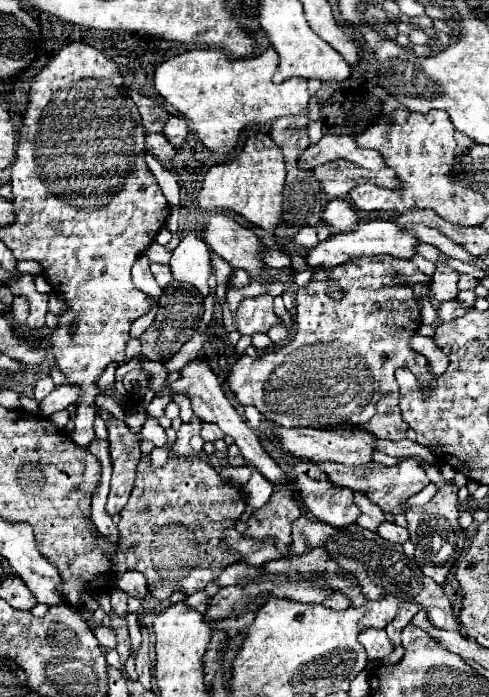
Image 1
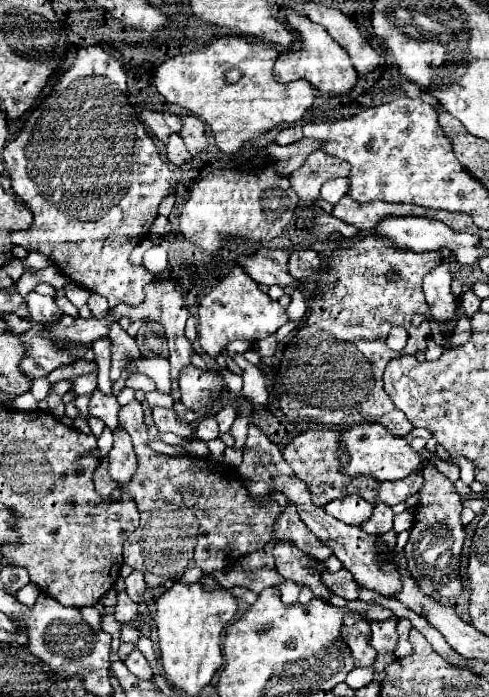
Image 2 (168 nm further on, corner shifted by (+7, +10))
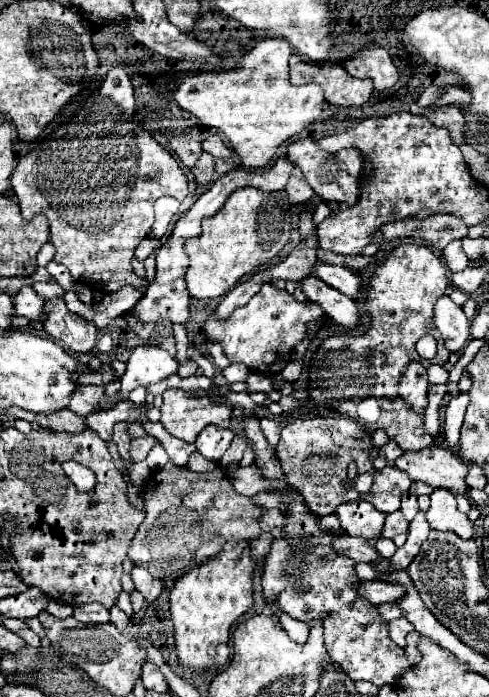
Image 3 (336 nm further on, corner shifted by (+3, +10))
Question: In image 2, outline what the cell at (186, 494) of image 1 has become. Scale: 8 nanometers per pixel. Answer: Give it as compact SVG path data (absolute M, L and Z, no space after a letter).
M137 399L131 401L129 405L121 407L119 419L121 419L123 429L131 435L135 453L139 459L137 473L121 489L135 499L135 503L141 511L141 525L125 541L123 557L125 557L127 565L131 565L133 569L137 569L145 575L145 583L149 587L161 587L167 581L179 581L189 567L201 567L203 571L209 571L209 573L217 571L217 569L227 569L235 561L239 561L243 555L263 549L273 539L275 523L281 515L281 505L277 501L273 501L273 497L269 497L267 501L259 501L259 499L251 497L251 493L243 485L241 477L237 477L237 471L231 465L225 465L225 463L219 463L213 459L205 459L205 457L157 455L145 443L147 425L143 423L143 409Z

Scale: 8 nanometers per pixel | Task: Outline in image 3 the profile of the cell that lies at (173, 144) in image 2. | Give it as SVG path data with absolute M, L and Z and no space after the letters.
M201 153L201 157L197 159L195 167L191 169L193 177L197 179L199 185L209 185L213 175L215 175L215 165L213 165L213 157L209 153Z

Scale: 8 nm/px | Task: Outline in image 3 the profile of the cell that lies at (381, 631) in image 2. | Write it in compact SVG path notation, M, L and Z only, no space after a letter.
M405 617L389 621L389 637L393 643L397 643L399 647L405 647L405 635L409 631L413 631L413 625L409 625L409 621L405 621Z

